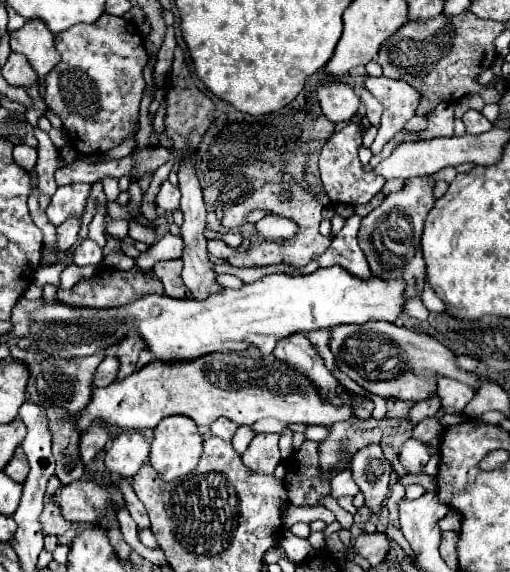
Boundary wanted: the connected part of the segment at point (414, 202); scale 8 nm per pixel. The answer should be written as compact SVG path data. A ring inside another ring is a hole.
M432 176L406 180L402 190L388 194L378 208L374 208L366 218L362 218L362 226L358 232L358 242L370 264L370 272L382 280L402 278L406 284L404 290L406 300L422 296L424 290L424 260L420 248L420 234L424 228L424 218L432 206L434 206Z

